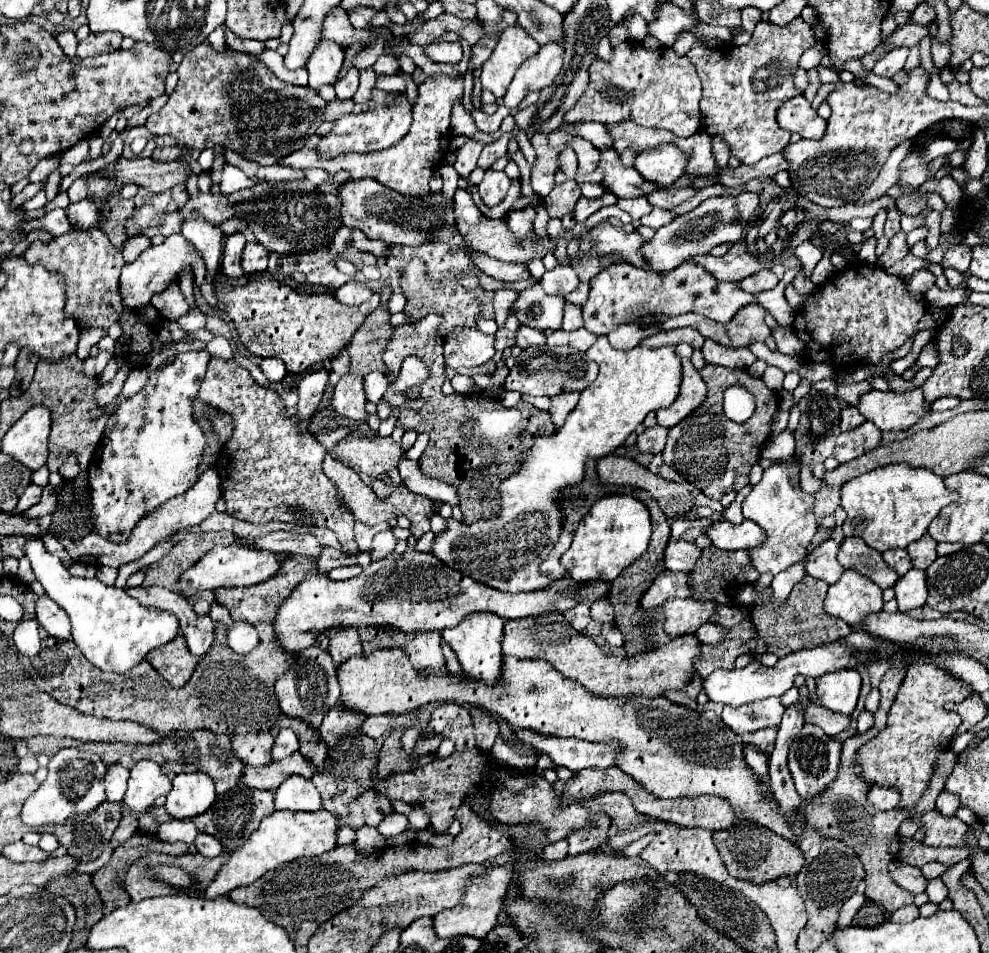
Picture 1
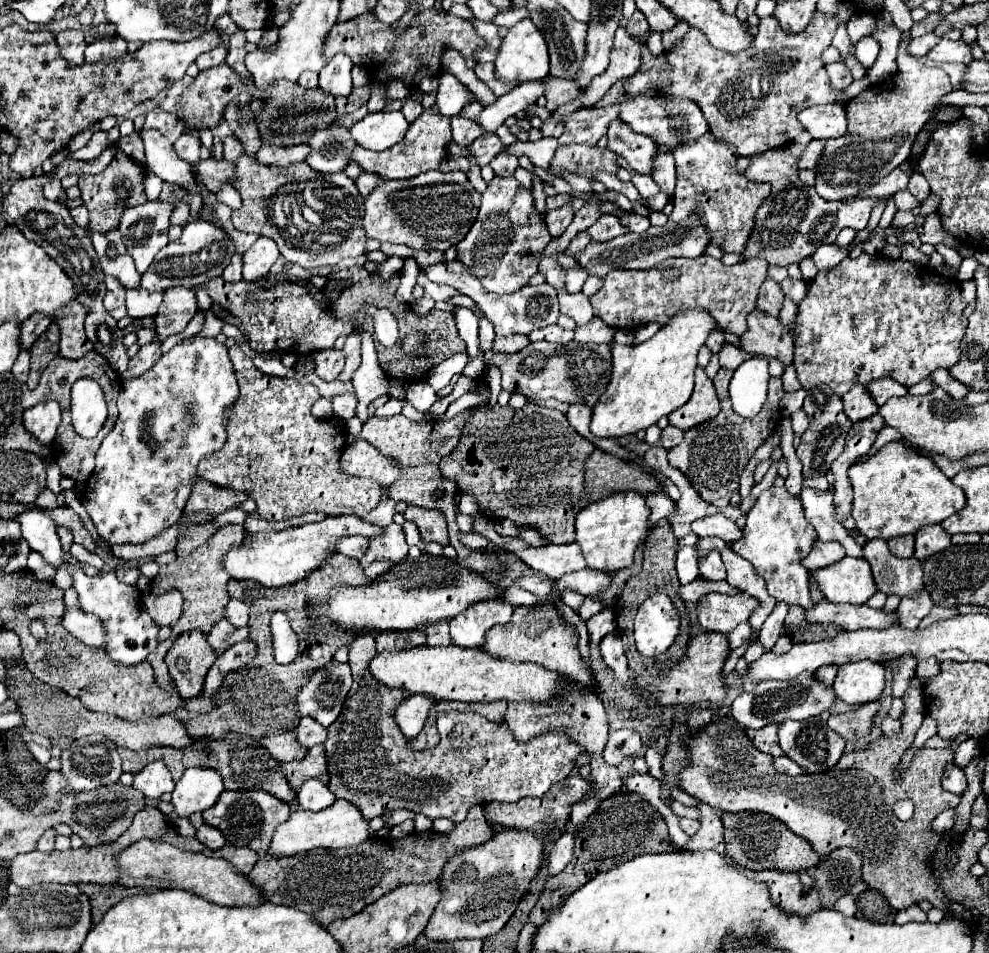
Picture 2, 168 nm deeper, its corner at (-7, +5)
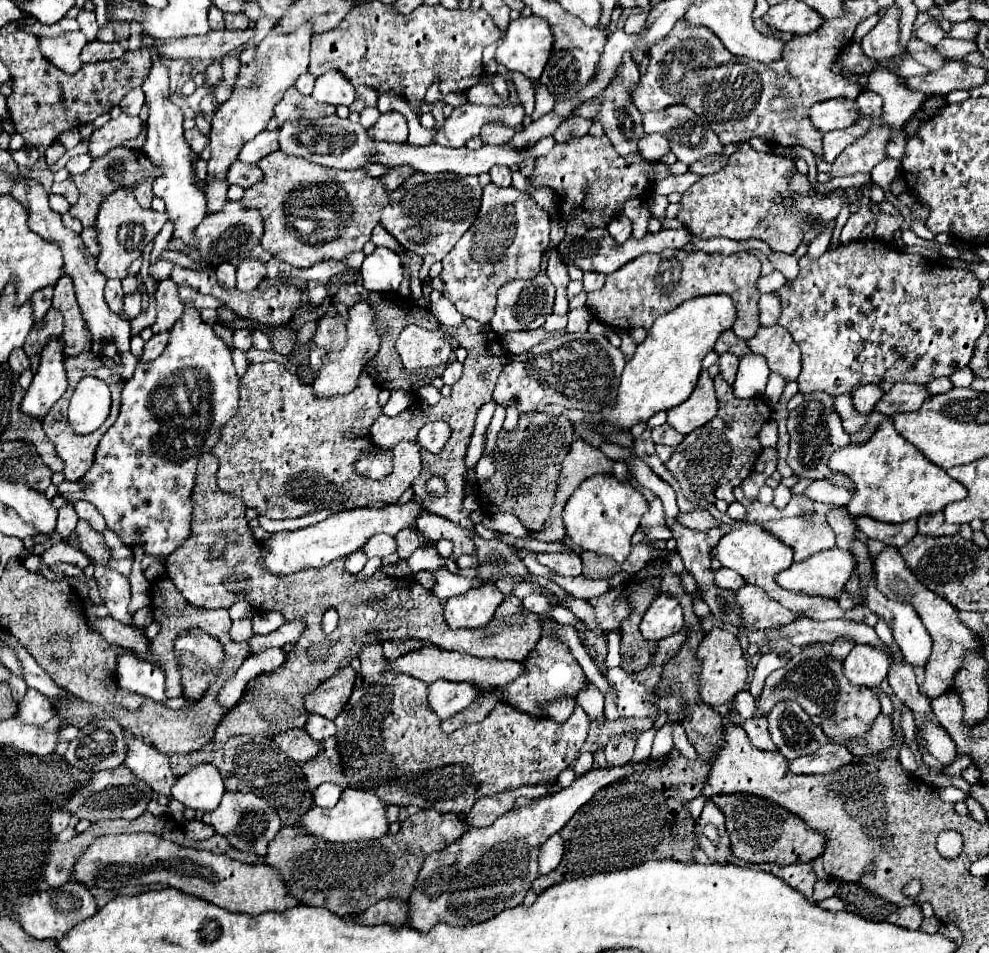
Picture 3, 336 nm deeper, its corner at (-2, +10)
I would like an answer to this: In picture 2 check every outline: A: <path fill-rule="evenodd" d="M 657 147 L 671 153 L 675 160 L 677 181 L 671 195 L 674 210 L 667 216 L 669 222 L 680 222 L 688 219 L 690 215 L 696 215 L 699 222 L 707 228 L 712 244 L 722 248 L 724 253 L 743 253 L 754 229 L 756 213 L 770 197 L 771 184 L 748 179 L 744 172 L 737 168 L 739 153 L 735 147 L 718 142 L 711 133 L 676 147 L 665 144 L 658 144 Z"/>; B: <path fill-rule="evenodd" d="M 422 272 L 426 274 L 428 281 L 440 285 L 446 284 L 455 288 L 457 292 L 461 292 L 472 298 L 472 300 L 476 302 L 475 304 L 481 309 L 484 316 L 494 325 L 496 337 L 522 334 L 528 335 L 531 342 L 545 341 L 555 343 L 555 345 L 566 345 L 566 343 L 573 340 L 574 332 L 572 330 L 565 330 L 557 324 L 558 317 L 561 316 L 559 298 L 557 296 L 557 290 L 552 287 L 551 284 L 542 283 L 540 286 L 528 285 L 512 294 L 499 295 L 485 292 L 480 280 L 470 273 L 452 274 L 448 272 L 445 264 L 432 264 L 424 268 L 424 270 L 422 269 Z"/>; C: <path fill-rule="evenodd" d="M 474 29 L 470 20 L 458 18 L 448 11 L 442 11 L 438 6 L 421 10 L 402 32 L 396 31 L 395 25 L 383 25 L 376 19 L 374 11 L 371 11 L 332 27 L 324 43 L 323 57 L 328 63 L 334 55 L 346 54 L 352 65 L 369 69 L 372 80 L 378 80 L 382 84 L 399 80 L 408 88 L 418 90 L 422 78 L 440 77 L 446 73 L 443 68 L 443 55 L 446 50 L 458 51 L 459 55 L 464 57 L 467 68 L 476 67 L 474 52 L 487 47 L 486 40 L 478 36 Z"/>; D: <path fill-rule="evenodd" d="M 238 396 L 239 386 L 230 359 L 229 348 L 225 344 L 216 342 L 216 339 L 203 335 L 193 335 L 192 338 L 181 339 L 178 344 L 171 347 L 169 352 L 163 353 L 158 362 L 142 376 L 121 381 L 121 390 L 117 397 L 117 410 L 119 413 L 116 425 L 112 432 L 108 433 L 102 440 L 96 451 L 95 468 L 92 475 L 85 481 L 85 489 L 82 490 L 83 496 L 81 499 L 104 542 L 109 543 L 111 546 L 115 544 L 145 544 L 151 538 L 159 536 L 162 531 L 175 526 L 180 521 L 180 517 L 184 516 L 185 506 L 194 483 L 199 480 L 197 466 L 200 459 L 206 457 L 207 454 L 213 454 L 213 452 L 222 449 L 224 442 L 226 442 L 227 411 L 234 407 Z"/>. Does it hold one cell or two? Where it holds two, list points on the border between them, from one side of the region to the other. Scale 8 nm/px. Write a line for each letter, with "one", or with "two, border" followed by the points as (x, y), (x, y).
A: one
B: two, border (556, 324), (552, 323), (534, 329), (529, 335)
C: one
D: one

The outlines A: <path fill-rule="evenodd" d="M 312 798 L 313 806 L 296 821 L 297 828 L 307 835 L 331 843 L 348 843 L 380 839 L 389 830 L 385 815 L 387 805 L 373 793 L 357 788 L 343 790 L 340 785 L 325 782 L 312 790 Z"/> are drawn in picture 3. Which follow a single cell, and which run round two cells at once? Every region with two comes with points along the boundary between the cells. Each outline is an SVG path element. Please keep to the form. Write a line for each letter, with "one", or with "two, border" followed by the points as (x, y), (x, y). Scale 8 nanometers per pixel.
A: two, border (344, 790), (332, 807), (313, 806)

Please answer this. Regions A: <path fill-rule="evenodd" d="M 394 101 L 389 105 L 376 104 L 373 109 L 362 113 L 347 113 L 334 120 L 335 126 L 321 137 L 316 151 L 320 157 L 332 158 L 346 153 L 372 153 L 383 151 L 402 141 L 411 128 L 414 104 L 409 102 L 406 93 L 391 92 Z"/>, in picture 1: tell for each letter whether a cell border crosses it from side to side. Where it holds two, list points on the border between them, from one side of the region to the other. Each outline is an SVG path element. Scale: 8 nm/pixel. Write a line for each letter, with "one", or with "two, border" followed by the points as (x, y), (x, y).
A: one

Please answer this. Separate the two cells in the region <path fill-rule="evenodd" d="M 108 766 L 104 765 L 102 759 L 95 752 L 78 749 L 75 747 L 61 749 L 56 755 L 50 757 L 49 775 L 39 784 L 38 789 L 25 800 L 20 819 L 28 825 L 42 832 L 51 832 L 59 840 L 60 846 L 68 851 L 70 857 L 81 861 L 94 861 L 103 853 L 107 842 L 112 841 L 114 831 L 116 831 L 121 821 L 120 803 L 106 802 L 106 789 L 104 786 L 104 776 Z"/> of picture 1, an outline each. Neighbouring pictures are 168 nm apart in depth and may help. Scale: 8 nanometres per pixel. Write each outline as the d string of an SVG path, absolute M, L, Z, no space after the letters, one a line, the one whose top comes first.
M75 747L61 749L50 757L49 775L25 800L20 819L25 825L38 830L40 826L62 824L77 815L92 813L106 802L104 776L107 769L108 766L95 752Z
M104 802L95 811L89 814L81 814L72 817L62 824L49 824L49 826L40 826L38 829L40 833L51 832L55 838L59 840L60 846L68 851L70 857L81 861L94 861L103 853L103 849L107 842L112 841L114 831L116 831L119 822L121 821L120 803Z

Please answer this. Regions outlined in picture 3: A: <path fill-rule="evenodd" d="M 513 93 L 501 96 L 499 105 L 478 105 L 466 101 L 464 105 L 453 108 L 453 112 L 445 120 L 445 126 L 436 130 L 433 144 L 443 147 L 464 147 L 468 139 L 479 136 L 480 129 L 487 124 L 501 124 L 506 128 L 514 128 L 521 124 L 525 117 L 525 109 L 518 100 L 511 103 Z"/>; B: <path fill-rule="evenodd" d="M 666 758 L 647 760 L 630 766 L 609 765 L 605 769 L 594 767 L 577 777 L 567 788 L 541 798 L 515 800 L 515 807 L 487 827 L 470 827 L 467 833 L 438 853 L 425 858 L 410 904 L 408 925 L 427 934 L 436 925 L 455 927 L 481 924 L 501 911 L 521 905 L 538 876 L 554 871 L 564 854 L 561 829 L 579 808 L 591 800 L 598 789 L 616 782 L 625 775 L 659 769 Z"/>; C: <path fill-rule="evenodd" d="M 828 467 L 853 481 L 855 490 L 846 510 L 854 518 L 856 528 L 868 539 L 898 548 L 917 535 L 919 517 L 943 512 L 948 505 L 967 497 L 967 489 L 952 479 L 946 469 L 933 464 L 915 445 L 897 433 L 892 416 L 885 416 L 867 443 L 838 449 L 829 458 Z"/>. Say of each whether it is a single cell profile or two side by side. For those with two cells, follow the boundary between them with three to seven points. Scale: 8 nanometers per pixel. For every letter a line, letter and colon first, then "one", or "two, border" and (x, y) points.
A: one
B: two, border (559, 832), (555, 832), (538, 849), (537, 870), (539, 875)
C: two, border (853, 517), (868, 516), (881, 523), (899, 523), (909, 519), (916, 520)

